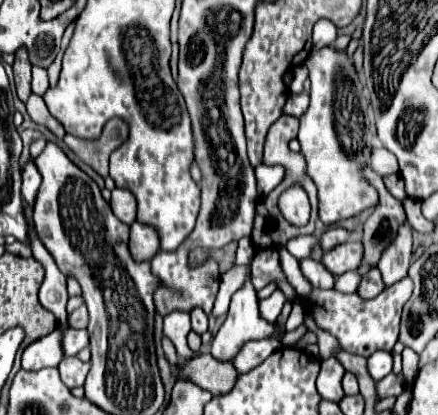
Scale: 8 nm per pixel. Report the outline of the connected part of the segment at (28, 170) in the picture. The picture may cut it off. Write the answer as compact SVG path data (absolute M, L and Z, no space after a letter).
M28 161L26 167L22 169L22 197L28 203L28 207L34 207L34 199L36 199L40 181L42 181L42 177L40 177L38 169L34 167L32 161Z

